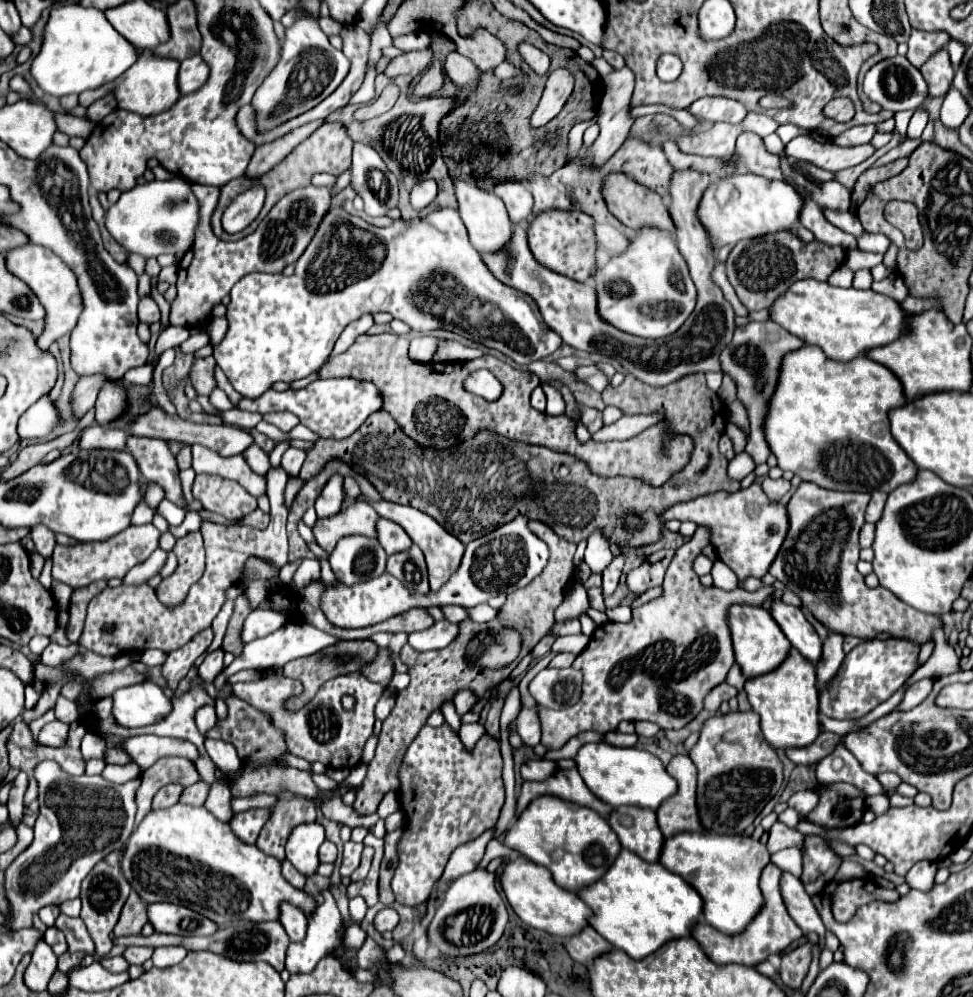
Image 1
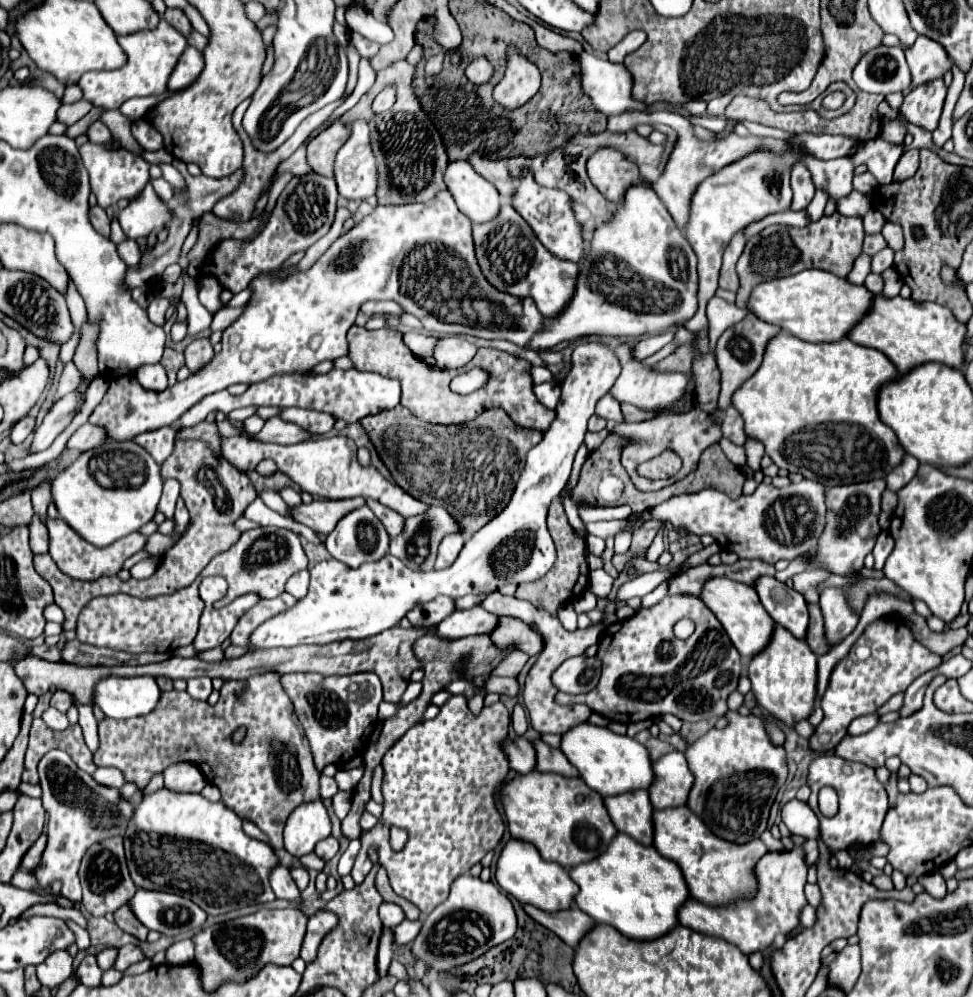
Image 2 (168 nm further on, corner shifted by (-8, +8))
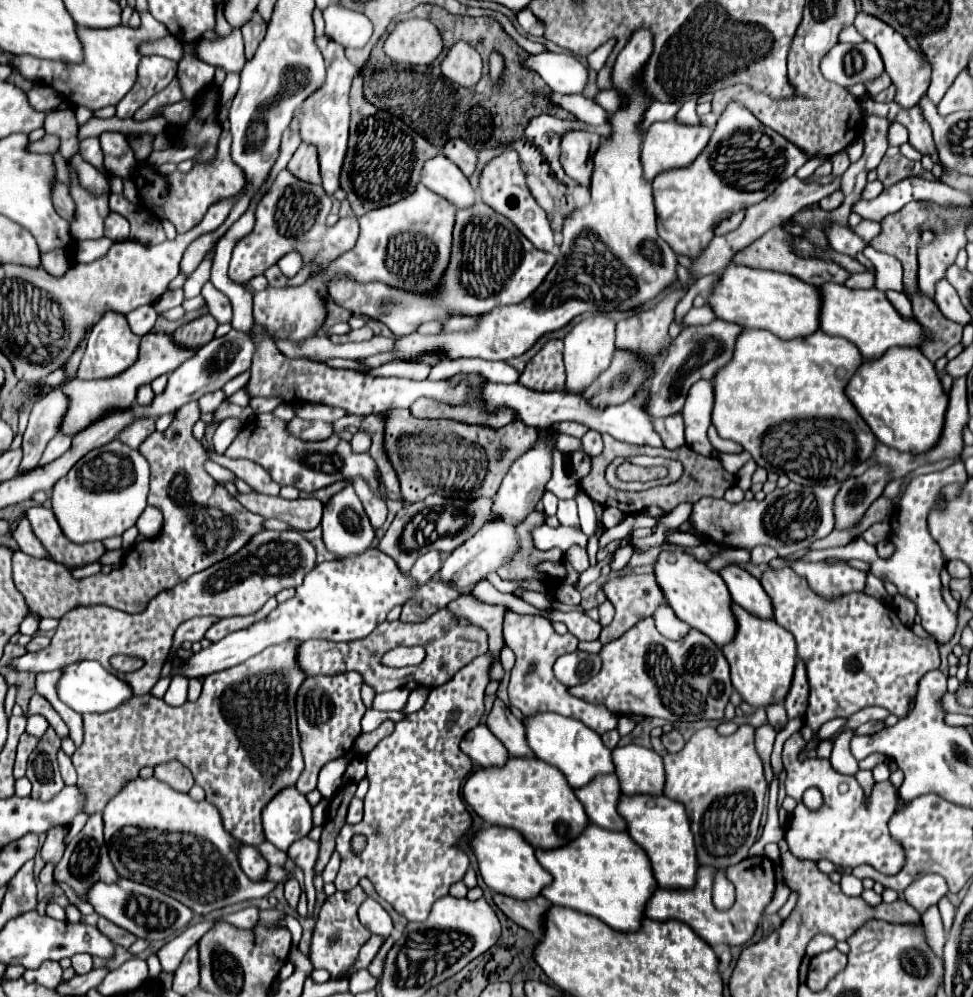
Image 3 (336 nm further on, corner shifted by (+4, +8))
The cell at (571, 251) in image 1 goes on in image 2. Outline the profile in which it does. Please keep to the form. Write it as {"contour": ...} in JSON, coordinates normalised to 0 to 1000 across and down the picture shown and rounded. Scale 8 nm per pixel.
{"contour":[[[538,169],[533,175],[533,187],[527,193],[527,207],[538,217],[538,221],[548,229],[550,237],[556,241],[556,245],[570,257],[579,261],[593,263],[599,257],[599,239],[597,239],[597,227],[589,217],[587,201],[577,191],[564,191],[554,187],[548,181],[548,175],[544,169]]]}

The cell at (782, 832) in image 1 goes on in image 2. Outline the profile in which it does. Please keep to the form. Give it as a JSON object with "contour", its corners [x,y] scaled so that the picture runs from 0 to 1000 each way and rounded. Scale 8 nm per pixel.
{"contour":[[[815,839],[815,845],[819,847],[817,853],[788,855],[776,867],[774,875],[778,881],[778,895],[774,901],[764,901],[749,909],[727,909],[714,901],[706,901],[706,905],[698,911],[698,927],[735,941],[743,941],[757,949],[764,957],[792,949],[799,937],[815,935],[821,929],[821,915],[829,907],[825,897],[825,889],[829,887],[829,869],[823,853],[827,841]]]}

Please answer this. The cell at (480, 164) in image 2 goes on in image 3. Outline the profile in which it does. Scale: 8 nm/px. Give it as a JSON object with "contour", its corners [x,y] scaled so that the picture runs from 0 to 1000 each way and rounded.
{"contour":[[[474,138],[459,142],[459,146],[455,148],[455,154],[457,154],[461,160],[466,160],[466,162],[474,169],[474,173],[476,173],[478,177],[484,177],[484,175],[490,171],[490,154],[488,154],[488,150],[486,150],[480,142],[476,142]]]}

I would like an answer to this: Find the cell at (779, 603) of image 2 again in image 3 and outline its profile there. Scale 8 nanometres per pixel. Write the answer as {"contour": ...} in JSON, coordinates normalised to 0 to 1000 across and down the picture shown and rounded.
{"contour":[[[747,568],[739,576],[743,578],[755,606],[780,620],[797,620],[794,604],[776,578],[772,578],[768,572],[760,568]]]}

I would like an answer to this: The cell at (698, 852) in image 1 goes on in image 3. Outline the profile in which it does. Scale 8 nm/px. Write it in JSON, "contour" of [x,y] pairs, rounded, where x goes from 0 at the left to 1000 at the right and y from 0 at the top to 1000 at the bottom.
{"contour":[[[640,796],[636,802],[636,816],[644,822],[646,839],[665,855],[677,889],[692,893],[710,893],[716,881],[716,861],[714,861],[714,847],[710,841],[702,806],[686,798]]]}

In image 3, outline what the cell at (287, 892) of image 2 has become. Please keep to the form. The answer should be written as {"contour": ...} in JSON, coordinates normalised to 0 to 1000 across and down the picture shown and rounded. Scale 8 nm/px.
{"contour":[[[248,849],[246,853],[246,865],[250,875],[258,881],[258,883],[272,883],[276,867],[272,865],[272,861],[266,857],[266,853],[262,849]]]}

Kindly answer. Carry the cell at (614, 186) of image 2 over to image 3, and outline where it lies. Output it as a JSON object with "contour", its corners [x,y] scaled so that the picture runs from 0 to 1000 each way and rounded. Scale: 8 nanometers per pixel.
{"contour":[[[585,132],[577,142],[577,164],[583,177],[587,177],[597,187],[607,187],[609,175],[609,154],[618,144],[618,136],[609,132]]]}

